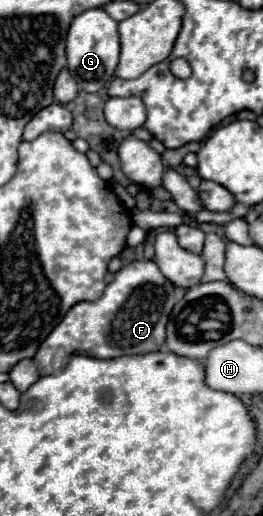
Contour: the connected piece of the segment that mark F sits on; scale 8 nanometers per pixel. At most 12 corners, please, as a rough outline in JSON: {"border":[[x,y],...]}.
{"border":[[154,262],[126,264],[76,304],[36,352],[150,354],[166,342],[176,288]]}

